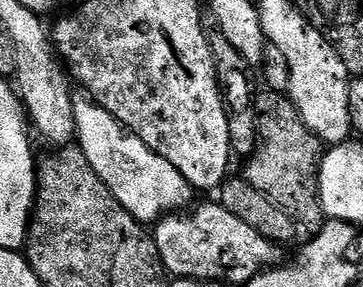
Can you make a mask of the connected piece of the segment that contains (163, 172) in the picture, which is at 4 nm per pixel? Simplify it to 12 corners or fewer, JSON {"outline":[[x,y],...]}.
{"outline":[[87,94],[75,142],[141,225],[194,188]]}

